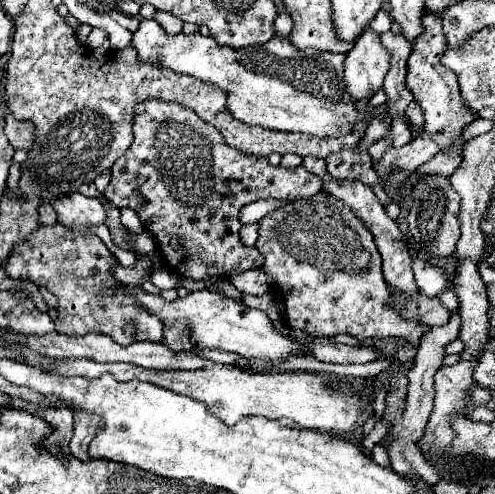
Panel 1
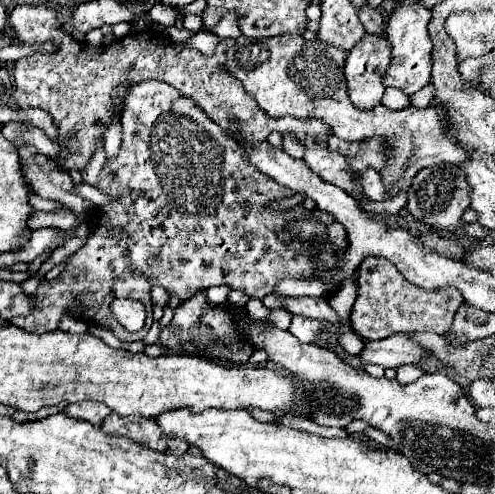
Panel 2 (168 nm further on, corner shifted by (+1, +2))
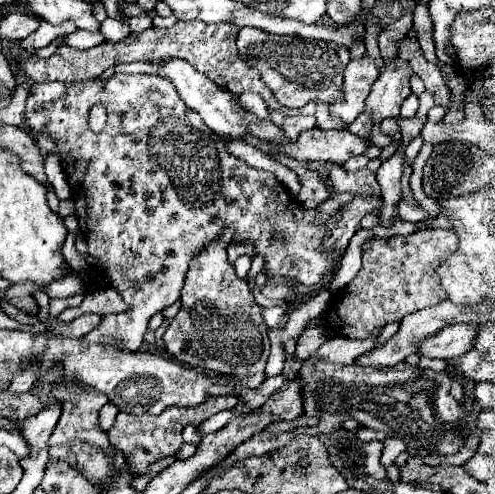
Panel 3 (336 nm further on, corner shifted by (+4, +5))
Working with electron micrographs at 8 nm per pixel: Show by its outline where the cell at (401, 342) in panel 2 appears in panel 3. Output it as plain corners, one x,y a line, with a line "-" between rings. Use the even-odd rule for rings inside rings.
475,324
445,326
443,330
435,332
433,336
427,336
425,340
421,340
417,344
417,354
421,358
451,360
451,358
467,352
467,348
471,348
475,336
477,336

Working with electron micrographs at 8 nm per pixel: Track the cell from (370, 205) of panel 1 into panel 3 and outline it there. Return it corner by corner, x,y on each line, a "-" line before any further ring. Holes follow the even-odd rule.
287,116
285,118
285,128
281,128
285,132
285,136
291,142
297,142
301,132
305,130
313,130
315,128
315,116

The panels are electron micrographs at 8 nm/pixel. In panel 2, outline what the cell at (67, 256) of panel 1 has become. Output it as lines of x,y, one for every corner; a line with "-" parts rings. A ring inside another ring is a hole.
140,81
130,87
124,97
122,107
122,143
114,159
108,159
98,175
98,185
102,193
116,199
112,207
96,207
90,211
90,231
86,245
78,249
66,269
54,281
40,283
38,291
32,295
34,311
30,315
20,315
10,323
22,327
30,333
46,333
58,329
58,323
64,315
72,315
88,325
110,325
120,329
120,323
114,323
110,315
108,299
126,297
138,299
146,307
146,325
144,331
152,325
152,299
150,289
154,285
164,287
170,295
180,299
190,299
196,291
212,285
230,285
232,289
242,289
250,297
266,297
274,293
274,287
280,279
314,279
316,273
334,267
336,251
318,251
312,241
306,241
300,249
290,249
278,235
290,229
290,223
302,221
306,217
322,221
326,235
332,245
342,251
348,247
346,227
338,223
332,215
324,211
306,211
304,207
292,207
284,213
270,209
272,201
292,197
294,191
278,185
268,175
260,173
250,165
244,149
230,137
218,123
214,123
204,111
178,89
162,81
-
112,229
124,229
126,243
112,237

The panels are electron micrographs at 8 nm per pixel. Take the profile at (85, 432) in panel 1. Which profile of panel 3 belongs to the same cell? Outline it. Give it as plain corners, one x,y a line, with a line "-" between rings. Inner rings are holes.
105,404
101,410
99,410
99,428
101,430
107,430
111,428
111,424
115,422
115,414
119,412
119,408
115,408
115,404

